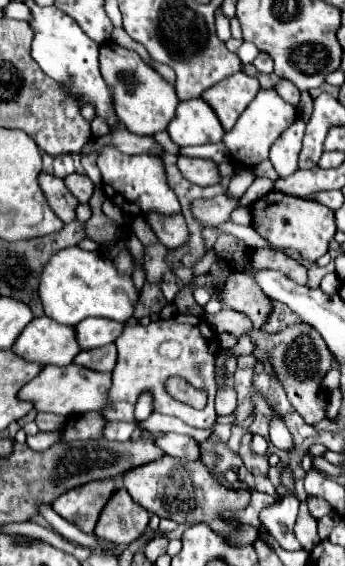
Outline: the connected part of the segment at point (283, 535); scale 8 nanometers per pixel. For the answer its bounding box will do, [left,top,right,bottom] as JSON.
[260,470,300,550]

